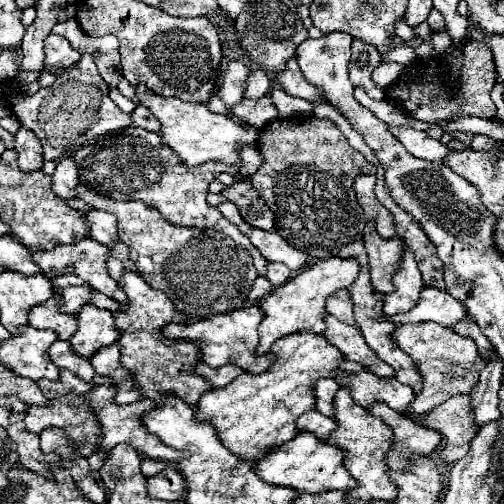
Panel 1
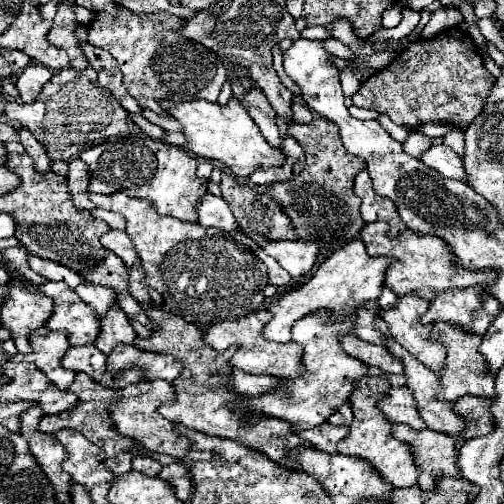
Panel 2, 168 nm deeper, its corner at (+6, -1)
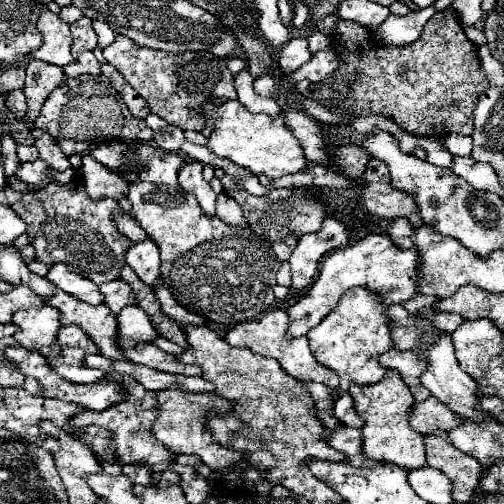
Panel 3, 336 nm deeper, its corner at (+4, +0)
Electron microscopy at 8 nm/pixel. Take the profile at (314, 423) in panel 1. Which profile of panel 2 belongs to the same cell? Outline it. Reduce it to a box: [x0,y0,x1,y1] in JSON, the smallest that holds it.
[298,422,348,454]

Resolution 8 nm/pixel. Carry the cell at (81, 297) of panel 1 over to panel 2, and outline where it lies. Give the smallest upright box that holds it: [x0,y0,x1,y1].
[74,284,116,318]

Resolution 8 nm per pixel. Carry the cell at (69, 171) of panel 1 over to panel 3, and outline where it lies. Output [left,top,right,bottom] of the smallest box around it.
[82,153,128,199]

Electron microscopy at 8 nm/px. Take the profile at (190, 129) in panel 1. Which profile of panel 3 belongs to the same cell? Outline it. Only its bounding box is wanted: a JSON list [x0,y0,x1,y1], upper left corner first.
[202,101,308,179]

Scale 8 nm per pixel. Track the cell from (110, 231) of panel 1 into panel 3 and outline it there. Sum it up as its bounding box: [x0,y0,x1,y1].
[126,239,160,287]

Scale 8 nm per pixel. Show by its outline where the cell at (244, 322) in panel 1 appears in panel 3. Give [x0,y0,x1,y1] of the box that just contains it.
[226,310,339,389]

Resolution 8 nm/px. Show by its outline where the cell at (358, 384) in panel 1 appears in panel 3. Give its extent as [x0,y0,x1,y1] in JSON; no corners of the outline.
[410,397,462,435]

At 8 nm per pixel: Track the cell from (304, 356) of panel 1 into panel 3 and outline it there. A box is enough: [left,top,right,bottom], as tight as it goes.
[308,287,394,395]

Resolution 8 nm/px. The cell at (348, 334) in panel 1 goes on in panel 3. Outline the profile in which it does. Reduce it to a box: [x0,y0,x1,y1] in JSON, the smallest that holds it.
[380,349,426,387]

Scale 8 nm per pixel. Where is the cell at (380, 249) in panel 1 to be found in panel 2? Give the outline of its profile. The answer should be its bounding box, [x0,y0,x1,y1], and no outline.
[360,222,490,300]

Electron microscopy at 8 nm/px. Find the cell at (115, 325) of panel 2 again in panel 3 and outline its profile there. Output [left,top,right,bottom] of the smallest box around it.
[118,305,160,349]

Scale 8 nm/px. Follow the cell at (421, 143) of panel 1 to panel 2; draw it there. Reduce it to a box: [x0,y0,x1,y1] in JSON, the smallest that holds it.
[420,144,464,180]

